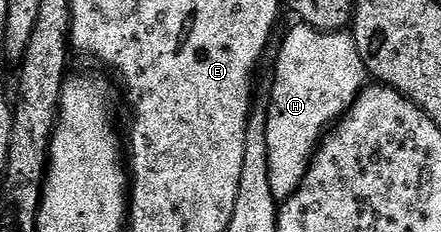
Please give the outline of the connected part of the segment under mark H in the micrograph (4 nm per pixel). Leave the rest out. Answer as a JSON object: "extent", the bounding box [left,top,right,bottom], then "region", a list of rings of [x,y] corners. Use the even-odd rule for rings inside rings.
{"extent":[268,21,369,201],"region":[[[302,21],[296,22],[296,24],[296,27],[295,25],[288,26],[287,36],[284,38],[284,44],[281,45],[280,55],[273,66],[275,80],[270,80],[269,83],[271,91],[271,108],[268,111],[269,184],[273,191],[273,197],[278,201],[288,199],[290,195],[297,193],[297,189],[309,169],[311,159],[315,155],[315,149],[318,147],[320,139],[327,134],[332,125],[338,123],[343,118],[343,114],[353,105],[353,101],[359,96],[359,92],[363,90],[369,79],[365,65],[361,61],[361,53],[357,53],[354,34],[348,33],[346,30],[319,31],[316,27],[311,27],[308,23]]]}

